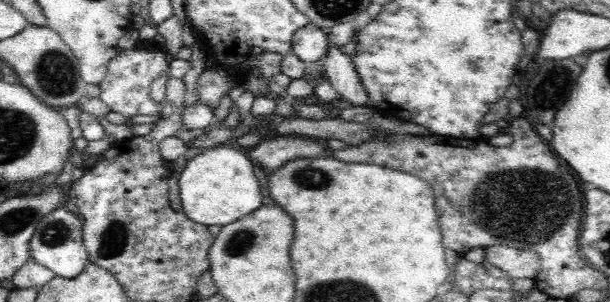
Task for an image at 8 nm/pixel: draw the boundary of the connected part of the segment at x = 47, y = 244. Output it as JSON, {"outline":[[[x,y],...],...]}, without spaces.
{"outline":[[[66,207],[54,209],[36,225],[30,239],[30,255],[36,263],[44,265],[58,277],[76,277],[89,263],[89,255],[83,242],[83,221],[76,218]]]}

